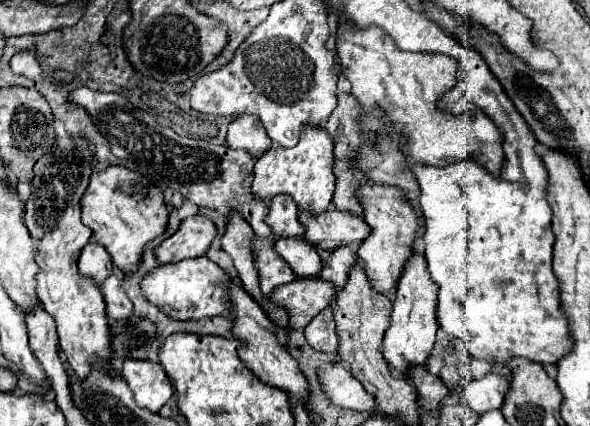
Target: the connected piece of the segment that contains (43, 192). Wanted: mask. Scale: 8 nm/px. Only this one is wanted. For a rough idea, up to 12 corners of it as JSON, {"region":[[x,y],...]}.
{"region":[[56,138],[24,224],[36,296],[80,380],[114,368],[106,302],[76,260],[94,146]]}

